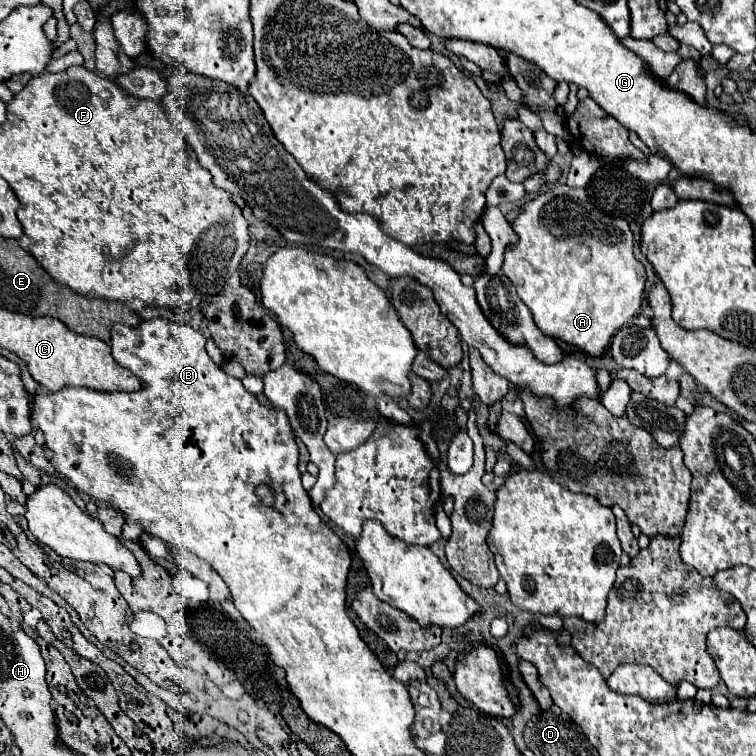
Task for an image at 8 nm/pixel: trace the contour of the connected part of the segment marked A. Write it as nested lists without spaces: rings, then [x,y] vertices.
[[[556,184],[536,200],[526,202],[512,228],[520,240],[506,248],[502,272],[516,286],[520,300],[530,308],[536,326],[550,338],[578,346],[590,356],[602,356],[612,336],[638,314],[644,298],[646,272],[634,256],[634,234],[628,222],[600,212],[590,204],[584,188]]]

